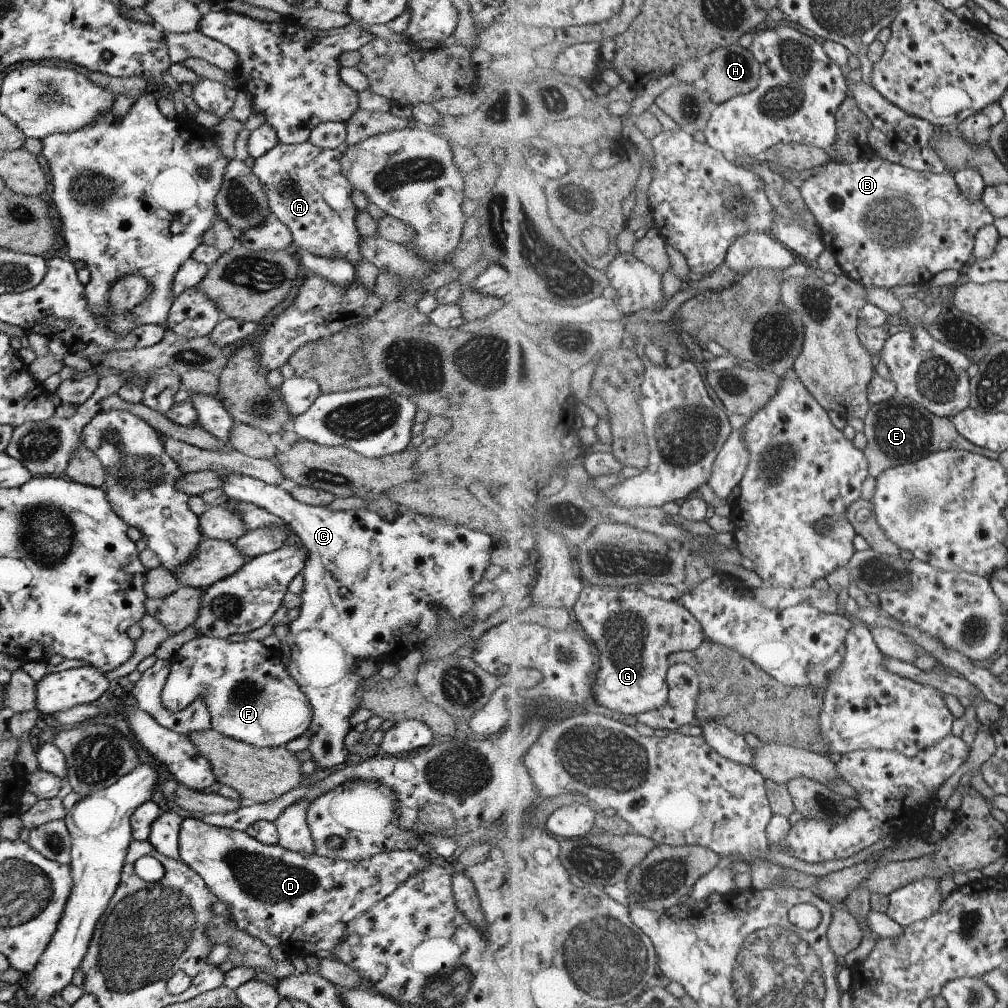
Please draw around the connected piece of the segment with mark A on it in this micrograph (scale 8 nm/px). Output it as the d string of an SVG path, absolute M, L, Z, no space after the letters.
M307 140L292 145L275 145L256 159L251 169L257 180L265 187L263 192L268 209L274 218L280 220L289 229L292 236L292 249L302 248L314 255L341 257L354 266L356 262L363 261L363 258L359 254L359 234L354 223L356 208L350 197L353 188L342 173L341 157L341 148L322 149L313 146Z

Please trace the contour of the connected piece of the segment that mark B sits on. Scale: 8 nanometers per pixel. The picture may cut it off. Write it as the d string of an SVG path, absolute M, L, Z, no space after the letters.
M876 155L870 159L858 160L856 163L839 163L831 159L827 163L819 165L815 169L814 175L805 180L799 189L805 199L806 207L816 216L820 224L821 237L826 249L835 256L836 263L838 263L843 273L867 287L891 287L903 286L905 284L918 284L922 286L925 282L931 280L933 276L943 272L943 270L955 269L962 272L965 266L973 259L977 233L984 226L993 225L996 221L993 213L982 200L972 201L965 198L957 184L955 173L935 174L928 171L912 170Z

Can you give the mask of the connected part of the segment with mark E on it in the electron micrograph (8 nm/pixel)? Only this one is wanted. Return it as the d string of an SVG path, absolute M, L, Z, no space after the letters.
M897 396L871 407L872 411L869 412L869 416L865 416L863 420L865 424L863 433L867 438L867 445L863 451L869 463L870 475L875 479L888 468L917 462L924 456L945 449L963 449L986 458L999 458L999 452L977 446L965 438L953 420L937 416L921 405L912 403L909 399Z

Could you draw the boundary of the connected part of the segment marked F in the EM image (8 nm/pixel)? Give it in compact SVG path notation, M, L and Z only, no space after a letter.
M198 634L171 656L170 669L160 692L161 704L167 712L174 713L185 708L194 698L201 697L210 716L210 728L219 734L257 748L284 745L307 733L312 714L307 697L289 676L279 657L278 650L269 649L259 641L230 642Z

